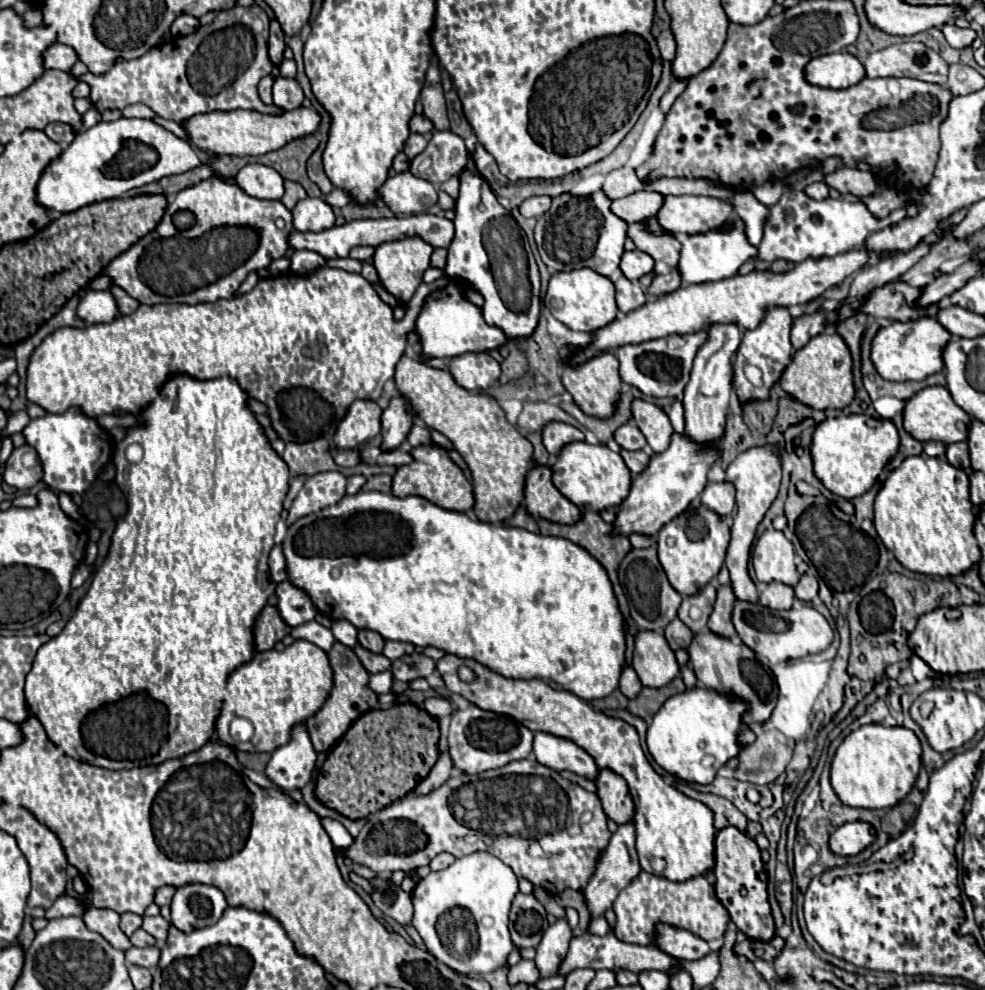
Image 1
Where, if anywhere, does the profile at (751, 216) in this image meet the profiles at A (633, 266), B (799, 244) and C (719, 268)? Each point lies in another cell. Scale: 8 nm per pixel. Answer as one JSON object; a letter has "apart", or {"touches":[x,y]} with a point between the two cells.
{"A":"apart","B":{"touches":[763,227]},"C":{"touches":[746,229]}}

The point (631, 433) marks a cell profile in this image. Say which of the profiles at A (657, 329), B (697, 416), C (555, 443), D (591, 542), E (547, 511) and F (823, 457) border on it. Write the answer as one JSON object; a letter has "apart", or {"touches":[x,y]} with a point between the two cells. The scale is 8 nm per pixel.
{"A":"apart","B":"apart","C":"apart","D":"apart","E":"apart","F":"apart"}

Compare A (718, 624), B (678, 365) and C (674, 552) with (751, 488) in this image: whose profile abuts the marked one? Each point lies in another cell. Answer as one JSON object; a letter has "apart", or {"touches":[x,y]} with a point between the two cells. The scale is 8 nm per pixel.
{"A":{"touches":[733,590]},"B":"apart","C":{"touches":[729,541]}}

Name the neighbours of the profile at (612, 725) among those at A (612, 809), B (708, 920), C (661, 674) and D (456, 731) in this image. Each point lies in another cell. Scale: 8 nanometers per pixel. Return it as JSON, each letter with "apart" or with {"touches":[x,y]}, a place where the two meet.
{"A":{"touches":[627,788]},"B":{"touches":[680,881]},"C":"apart","D":{"touches":[503,714]}}

